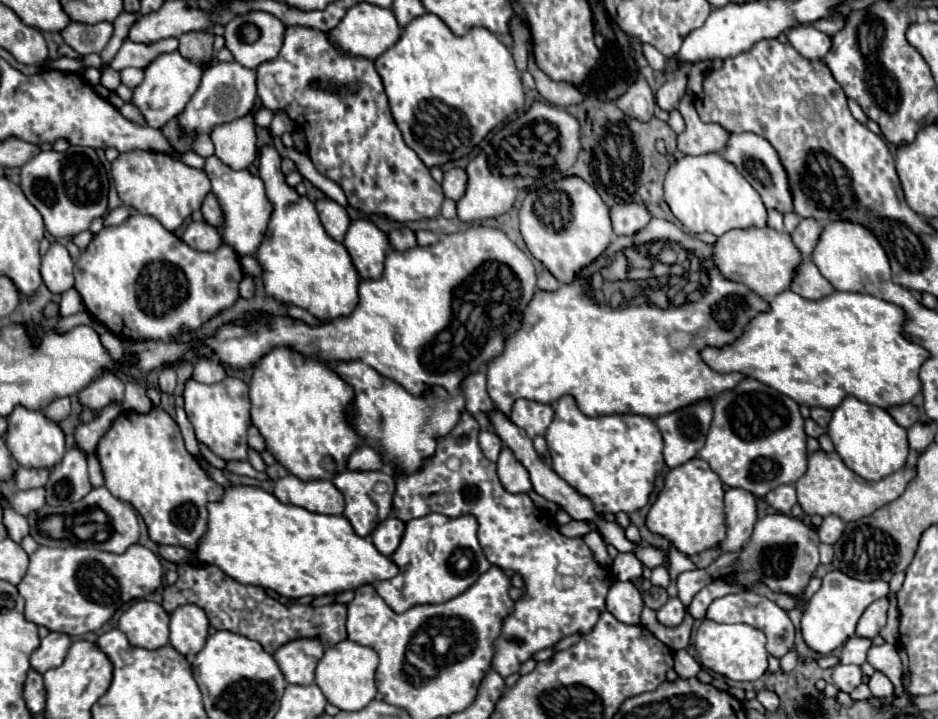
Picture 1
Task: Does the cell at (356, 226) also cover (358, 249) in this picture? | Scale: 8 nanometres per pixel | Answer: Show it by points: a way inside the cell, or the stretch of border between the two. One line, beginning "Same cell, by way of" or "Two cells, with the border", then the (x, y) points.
Same cell, by way of (356, 238)

